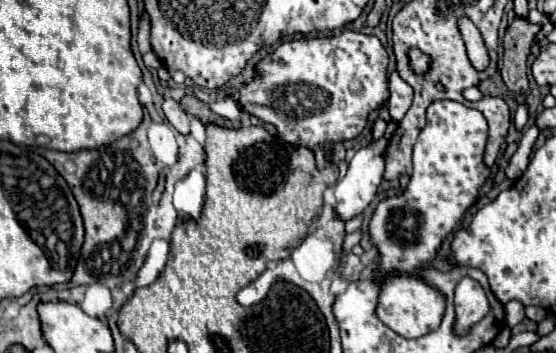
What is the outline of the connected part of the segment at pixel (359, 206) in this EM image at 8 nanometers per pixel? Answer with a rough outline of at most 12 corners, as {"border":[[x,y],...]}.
{"border":[[387,139],[361,147],[335,185],[343,221],[365,211],[383,181]]}

